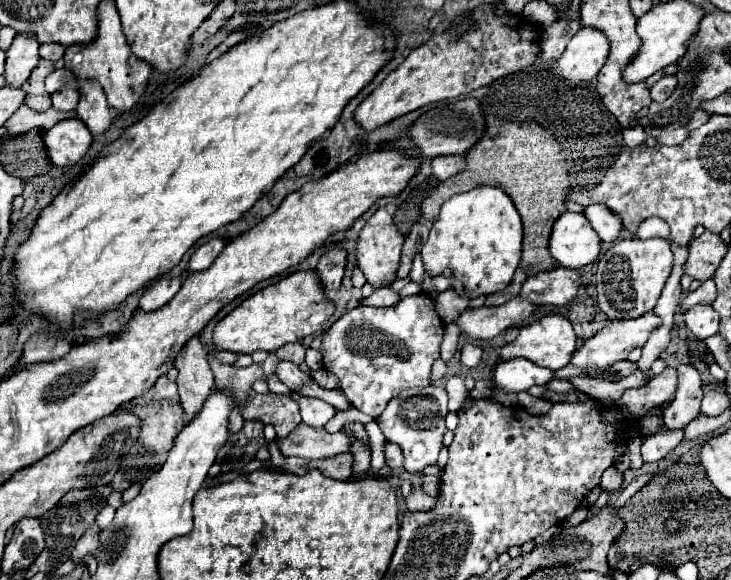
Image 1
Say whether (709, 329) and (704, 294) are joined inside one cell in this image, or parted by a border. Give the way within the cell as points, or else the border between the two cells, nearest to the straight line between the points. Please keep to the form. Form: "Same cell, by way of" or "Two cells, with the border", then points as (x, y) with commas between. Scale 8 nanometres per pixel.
Two cells, with the border (680, 314), (682, 314), (684, 311), (687, 311), (688, 309), (691, 309), (692, 307), (694, 307), (694, 305), (711, 305)

